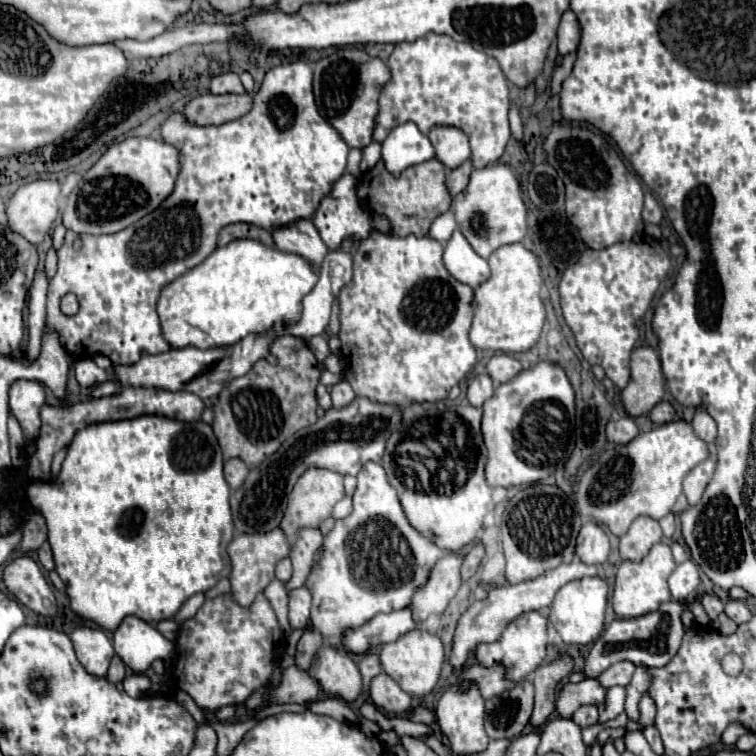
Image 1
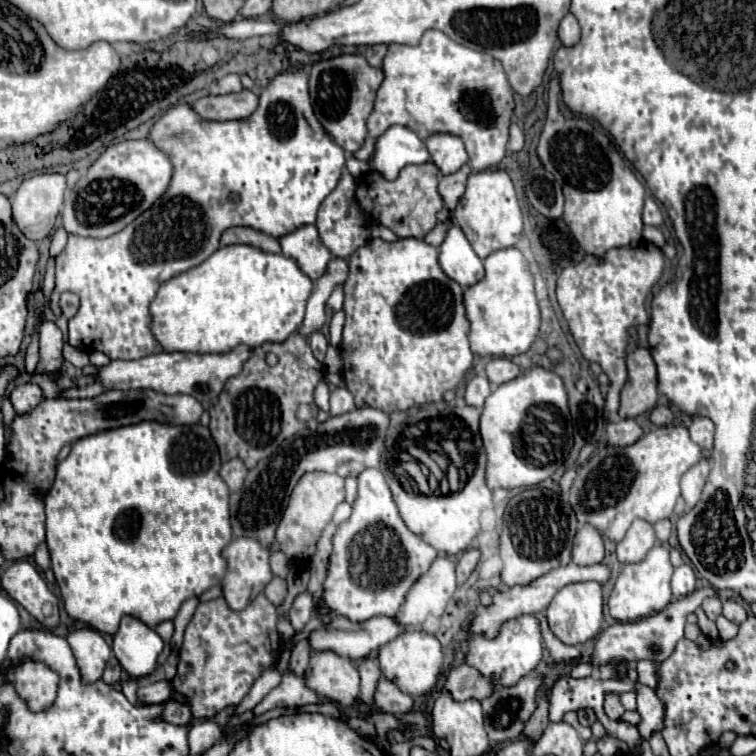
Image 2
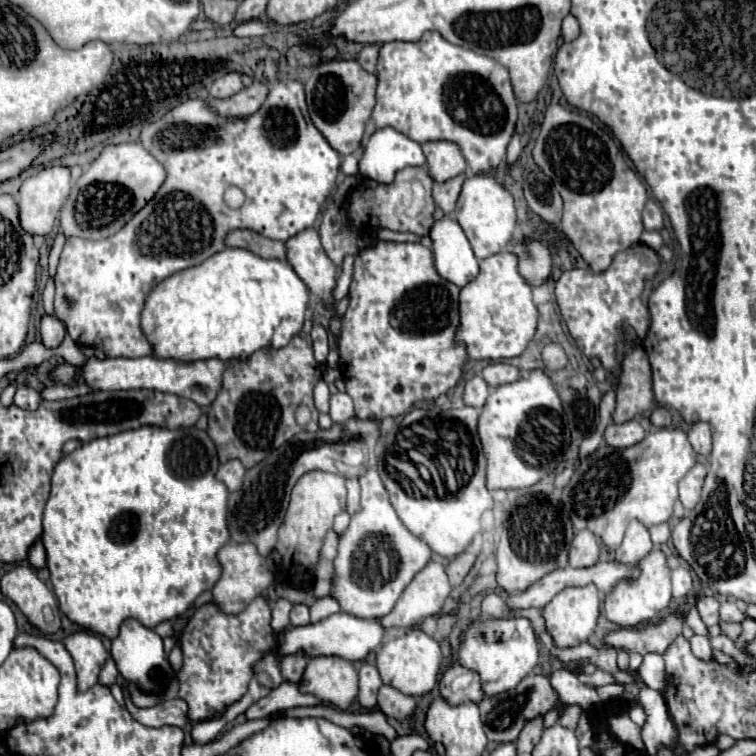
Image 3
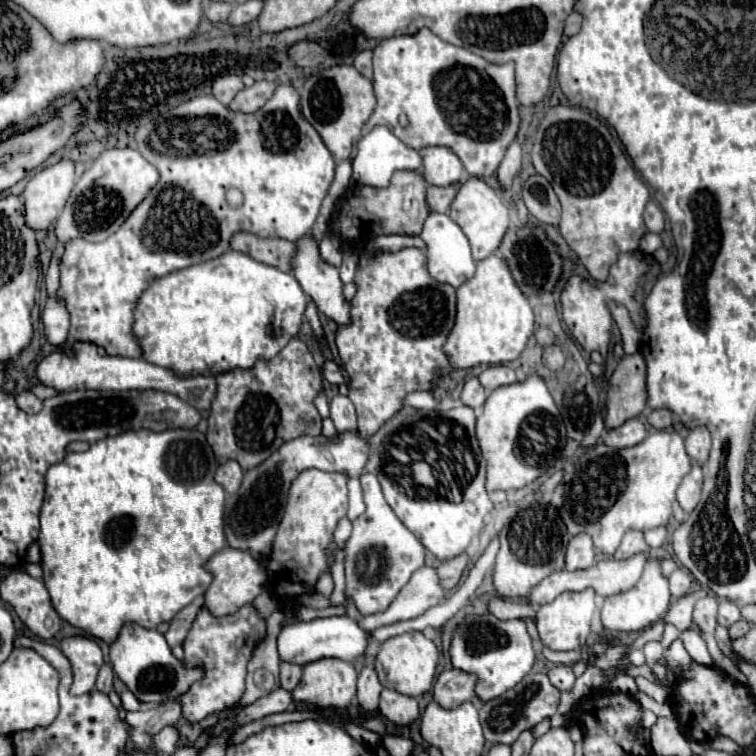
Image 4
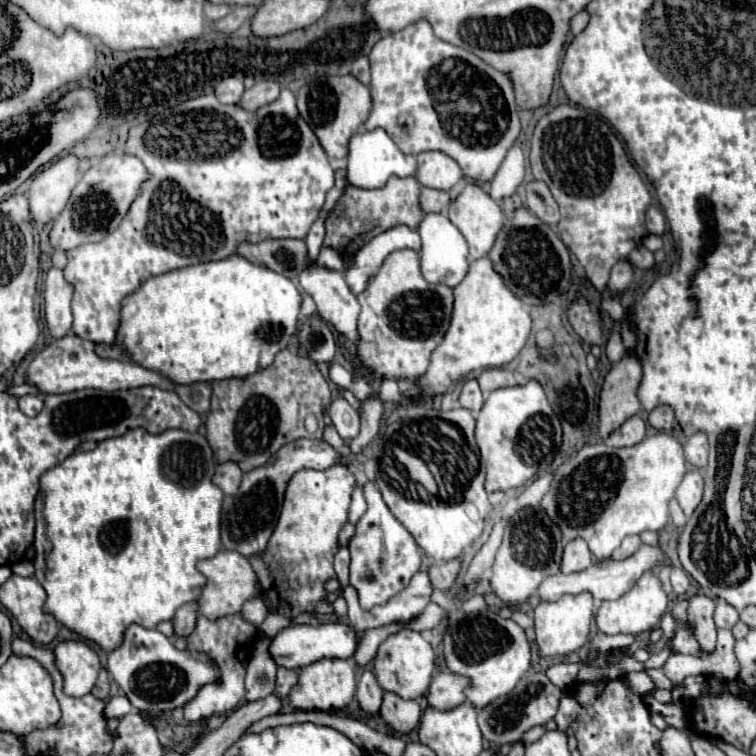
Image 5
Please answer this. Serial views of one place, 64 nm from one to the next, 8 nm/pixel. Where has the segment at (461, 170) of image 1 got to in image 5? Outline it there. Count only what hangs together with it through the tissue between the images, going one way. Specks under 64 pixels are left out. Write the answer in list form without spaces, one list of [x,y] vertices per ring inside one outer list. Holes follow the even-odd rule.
[[[420,188],[420,208],[424,214],[444,212],[450,202],[448,192],[436,192],[432,188]]]

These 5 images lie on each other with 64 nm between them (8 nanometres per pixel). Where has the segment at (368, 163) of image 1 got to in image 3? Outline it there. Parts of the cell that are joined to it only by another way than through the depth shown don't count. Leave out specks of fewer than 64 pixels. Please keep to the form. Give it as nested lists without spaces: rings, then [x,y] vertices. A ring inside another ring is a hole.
[[[358,152],[344,156],[344,158],[342,158],[342,164],[340,164],[340,172],[342,172],[344,176],[354,176],[354,174],[358,172],[358,158],[360,158]]]

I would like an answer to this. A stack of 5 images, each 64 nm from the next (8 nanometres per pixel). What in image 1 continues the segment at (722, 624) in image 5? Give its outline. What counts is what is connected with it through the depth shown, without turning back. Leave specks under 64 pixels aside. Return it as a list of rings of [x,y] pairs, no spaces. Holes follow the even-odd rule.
[[[728,600],[726,606],[724,606],[724,612],[736,624],[744,624],[744,622],[748,622],[752,618],[752,612],[748,610],[748,606],[742,600]]]

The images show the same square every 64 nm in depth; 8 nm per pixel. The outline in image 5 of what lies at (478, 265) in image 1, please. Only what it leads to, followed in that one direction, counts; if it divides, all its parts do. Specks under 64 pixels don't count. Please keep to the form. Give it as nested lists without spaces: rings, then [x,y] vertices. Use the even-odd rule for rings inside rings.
[[[426,214],[424,220],[418,226],[420,238],[422,238],[422,250],[420,250],[420,270],[426,282],[434,284],[446,284],[454,288],[468,270],[468,246],[460,230],[448,220],[446,214]]]

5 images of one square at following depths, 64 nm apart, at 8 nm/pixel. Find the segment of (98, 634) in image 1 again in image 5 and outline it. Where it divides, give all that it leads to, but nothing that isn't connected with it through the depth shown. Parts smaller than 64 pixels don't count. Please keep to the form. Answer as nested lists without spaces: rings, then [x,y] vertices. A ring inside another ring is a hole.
[[[62,642],[54,654],[56,668],[64,678],[64,694],[72,698],[90,694],[100,672],[98,654],[86,642]]]

